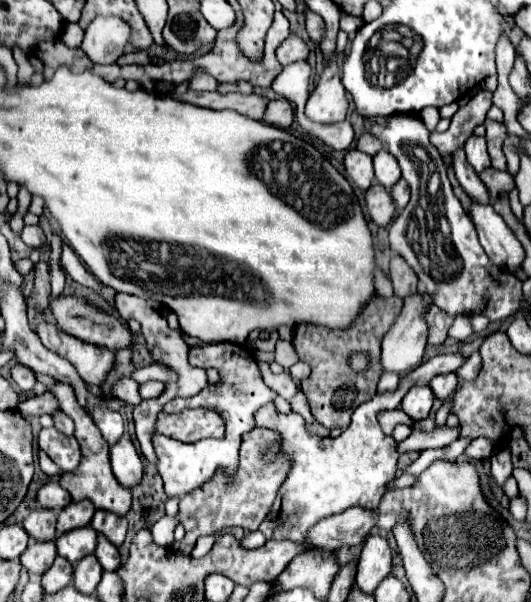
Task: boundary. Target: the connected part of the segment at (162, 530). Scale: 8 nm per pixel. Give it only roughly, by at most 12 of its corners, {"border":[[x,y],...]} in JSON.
{"border":[[162,516],[150,530],[156,544],[174,542],[178,516]]}

